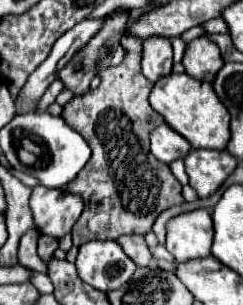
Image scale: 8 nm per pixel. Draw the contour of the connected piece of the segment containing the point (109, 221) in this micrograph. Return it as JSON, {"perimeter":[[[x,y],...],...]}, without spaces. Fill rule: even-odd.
{"perimeter":[[[125,34],[121,38],[121,46],[125,48],[123,62],[115,68],[109,66],[109,68],[101,70],[99,72],[101,84],[95,90],[85,92],[83,96],[75,96],[63,108],[63,120],[75,132],[79,132],[93,150],[89,162],[79,172],[79,176],[61,188],[63,192],[79,194],[85,202],[83,214],[71,232],[75,246],[83,246],[89,240],[115,240],[121,234],[147,234],[151,230],[155,218],[163,210],[183,202],[181,184],[171,174],[169,166],[159,162],[149,150],[149,132],[163,122],[163,116],[159,116],[147,100],[153,84],[141,74],[141,40]]]}

